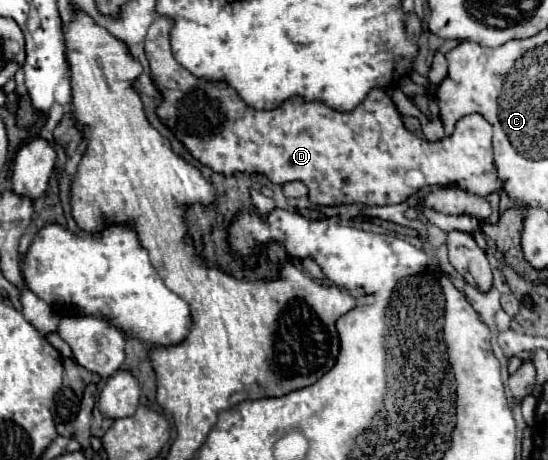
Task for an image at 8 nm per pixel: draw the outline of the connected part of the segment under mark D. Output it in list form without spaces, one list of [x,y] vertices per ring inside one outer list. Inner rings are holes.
[[[159,17],[159,25],[151,25],[145,37],[145,55],[151,67],[151,79],[159,93],[163,95],[157,117],[165,127],[173,129],[175,137],[187,147],[187,151],[207,165],[209,169],[233,175],[233,173],[263,173],[273,183],[289,183],[303,181],[309,189],[309,199],[319,205],[339,205],[339,203],[361,203],[361,205],[397,205],[407,201],[409,187],[405,185],[405,173],[411,169],[419,169],[425,175],[427,185],[453,185],[467,189],[475,195],[491,195],[503,189],[503,181],[497,175],[493,163],[493,147],[491,147],[491,125],[481,115],[467,115],[456,124],[453,135],[441,141],[425,141],[415,137],[405,129],[399,111],[395,109],[391,97],[383,89],[371,89],[361,105],[353,111],[337,111],[325,105],[323,101],[303,101],[301,97],[287,99],[281,107],[271,111],[259,111],[247,105],[239,93],[227,85],[225,81],[209,81],[203,77],[195,77],[185,67],[181,67],[171,55],[171,41],[167,23],[169,17]]]

